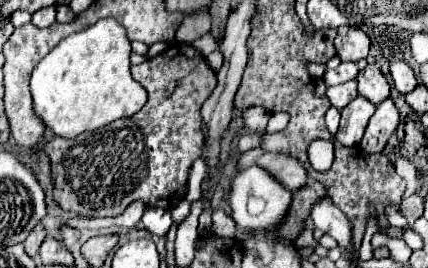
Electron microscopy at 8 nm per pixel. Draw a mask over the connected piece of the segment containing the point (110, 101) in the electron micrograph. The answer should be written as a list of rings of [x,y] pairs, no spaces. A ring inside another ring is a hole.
[[[99,20],[87,30],[67,36],[35,66],[31,74],[31,96],[35,114],[43,120],[47,128],[53,130],[55,136],[61,138],[75,138],[81,132],[97,130],[119,118],[135,114],[145,104],[147,92],[139,82],[133,80],[129,72],[129,54],[131,54],[131,42],[123,26],[119,26],[119,22],[115,20]]]

